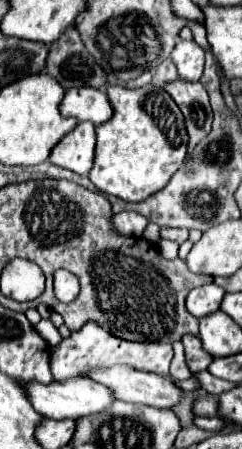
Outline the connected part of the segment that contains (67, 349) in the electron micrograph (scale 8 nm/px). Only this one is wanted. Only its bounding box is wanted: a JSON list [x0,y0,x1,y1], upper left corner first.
[51,322,173,382]

